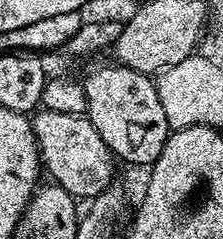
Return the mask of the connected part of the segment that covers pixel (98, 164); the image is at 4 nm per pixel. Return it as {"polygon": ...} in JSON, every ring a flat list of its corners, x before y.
{"polygon":[[40,110,40,115,33,119,35,140,39,146,39,158,52,180,61,189,68,191,79,201,90,201,99,196,116,178,116,160,111,150,101,141,101,133,93,129,86,114,59,113]]}

